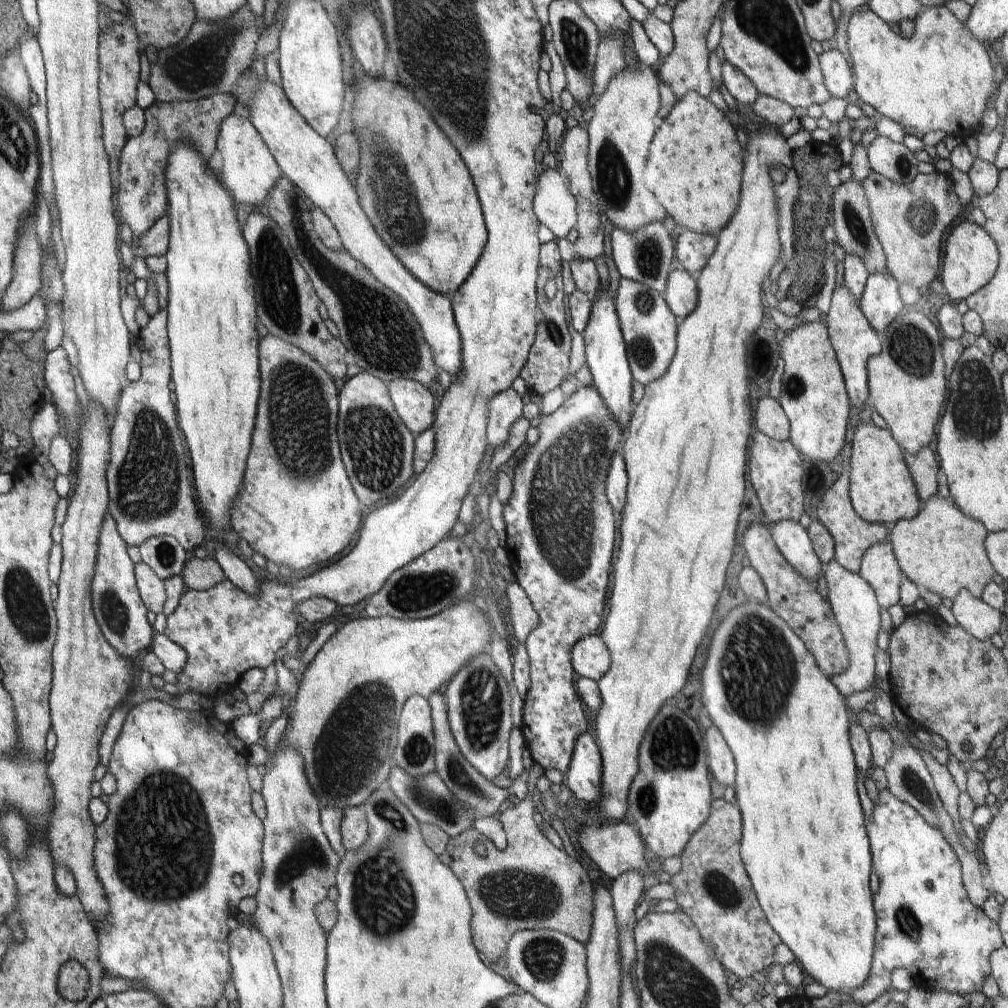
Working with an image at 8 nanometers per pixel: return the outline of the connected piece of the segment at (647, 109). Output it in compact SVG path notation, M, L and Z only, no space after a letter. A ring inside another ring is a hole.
M645 64L623 68L617 72L603 94L593 102L593 116L587 122L589 136L589 174L591 188L599 210L613 224L613 228L627 234L637 232L649 222L663 222L667 212L657 198L647 190L643 176L649 158L649 144L657 130L657 110L661 96L657 90L657 72Z

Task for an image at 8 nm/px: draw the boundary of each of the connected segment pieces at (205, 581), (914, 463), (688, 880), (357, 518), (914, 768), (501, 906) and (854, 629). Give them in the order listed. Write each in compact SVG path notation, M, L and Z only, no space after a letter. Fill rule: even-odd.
M189 556L181 570L181 578L189 590L205 592L205 590L213 588L215 584L219 584L225 576L215 560L211 560L211 558L197 560L197 558Z
M925 446L923 450L919 450L915 456L911 456L909 452L903 450L903 460L905 466L909 470L911 482L915 486L917 498L923 504L927 498L939 494L937 492L937 462L935 462L935 454Z
M723 798L719 800L711 800L711 808L709 808L709 816L707 820L691 834L691 838L687 840L687 846L681 850L679 854L679 862L681 862L681 870L677 874L671 876L669 886L675 890L675 902L681 910L681 914L685 914L691 924L695 926L699 938L703 940L703 944L707 948L711 948L711 952L715 954L715 958L719 960L719 964L729 970L731 974L735 974L743 984L749 982L753 974L763 970L769 970L773 966L773 948L781 944L781 940L777 938L777 934L769 928L759 904L757 904L757 896L753 892L753 886L743 870L741 864L741 854L739 854L739 842L741 842L741 812L739 806L735 802L725 802Z
M271 334L259 338L259 384L251 448L239 490L231 502L229 526L251 548L251 552L261 554L265 562L287 566L289 570L305 570L343 552L361 530L361 504L351 492L337 450L337 386L335 380L331 380L317 362L307 358L301 348Z
M903 740L901 744L893 744L891 746L891 756L889 756L887 764L883 766L883 774L885 774L885 782L887 782L889 792L899 802L907 802L929 826L937 828L943 834L943 838L947 838L947 844L953 850L953 854L957 856L959 866L961 866L961 882L963 882L965 896L975 908L979 908L989 898L989 892L983 888L983 880L985 878L981 876L981 864L979 864L979 856L977 856L977 846L963 832L955 832L953 830L953 818L945 812L943 802L937 796L933 780L931 780L931 776L929 776L929 772L925 768L917 748L913 748L909 744L909 740Z
M531 764L525 800L497 816L507 838L507 846L503 850L497 850L483 834L463 830L455 838L447 840L445 852L439 856L439 862L451 870L469 898L473 912L473 946L489 962L503 958L505 946L517 930L553 930L569 936L581 946L585 946L591 934L593 884L589 882L589 874L565 850L557 850L533 822L533 788L541 774L545 774L543 768L539 764ZM475 842L483 844L483 856L473 850Z
M835 560L825 564L825 588L827 588L827 604L833 612L833 620L843 636L843 644L847 650L847 672L841 676L829 678L829 682L835 686L835 690L843 696L849 696L859 690L867 690L869 684L873 684L875 678L875 654L879 650L877 646L877 634L881 630L881 616L879 616L879 606L875 600L875 594L871 592L869 584L859 576L843 570Z

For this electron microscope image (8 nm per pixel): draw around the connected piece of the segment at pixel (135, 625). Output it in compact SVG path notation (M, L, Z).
M105 510L99 536L97 536L97 556L95 556L95 570L89 586L91 594L91 610L95 622L111 648L117 650L123 658L135 658L141 652L151 648L151 632L153 626L147 622L147 610L137 594L135 586L135 566L127 556L127 546L115 530L115 522L111 514Z

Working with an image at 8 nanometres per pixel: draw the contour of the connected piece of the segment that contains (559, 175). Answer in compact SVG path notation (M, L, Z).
M559 166L545 168L535 178L533 214L541 226L553 232L555 240L563 240L577 226L577 202Z

